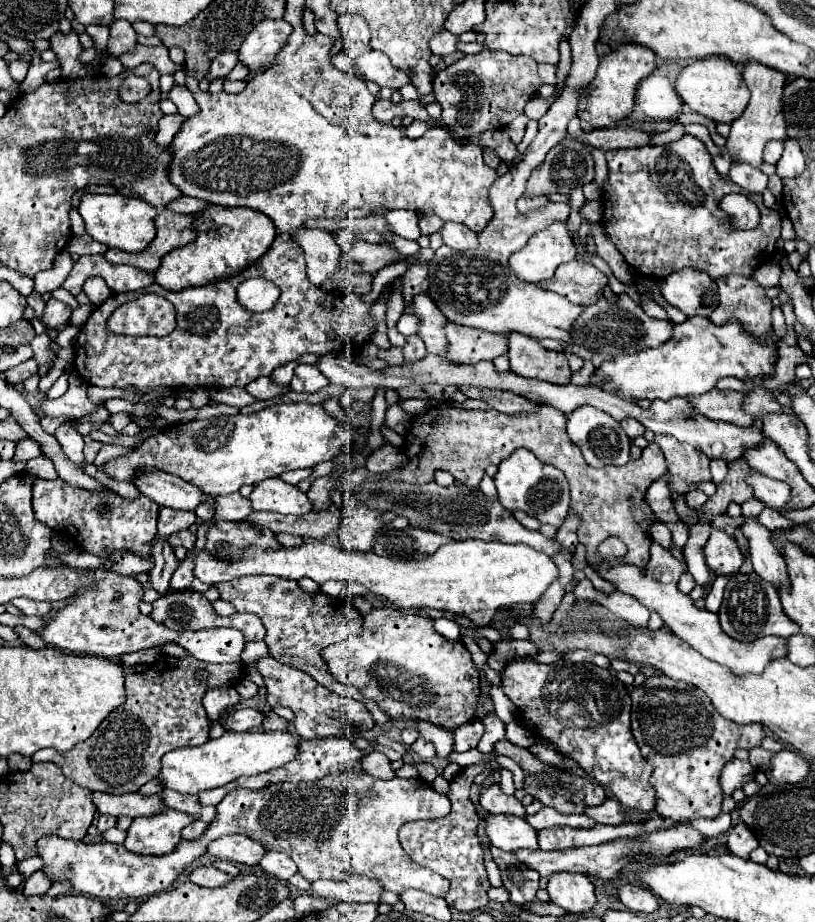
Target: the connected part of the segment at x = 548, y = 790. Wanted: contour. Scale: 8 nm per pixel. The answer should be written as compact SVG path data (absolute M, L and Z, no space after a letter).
M505 739L505 741L499 741L495 745L495 751L511 757L525 771L525 787L523 789L527 793L531 793L537 801L541 801L547 807L553 807L559 813L567 813L567 815L571 815L571 813L583 813L587 807L595 807L595 805L601 805L605 801L605 789L601 785L593 783L589 777L577 777L571 771L563 771L563 769L557 769L555 765L543 763L529 749L511 745Z

